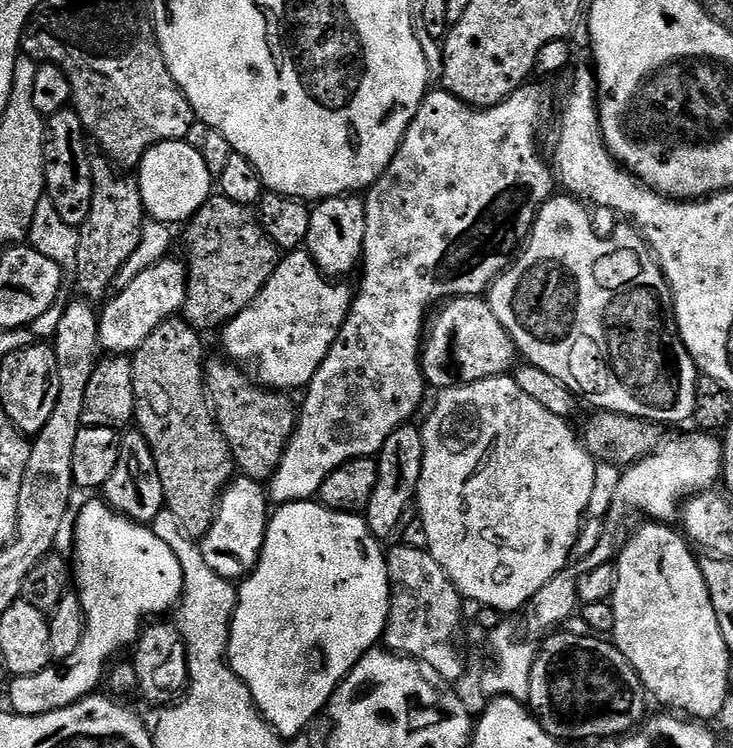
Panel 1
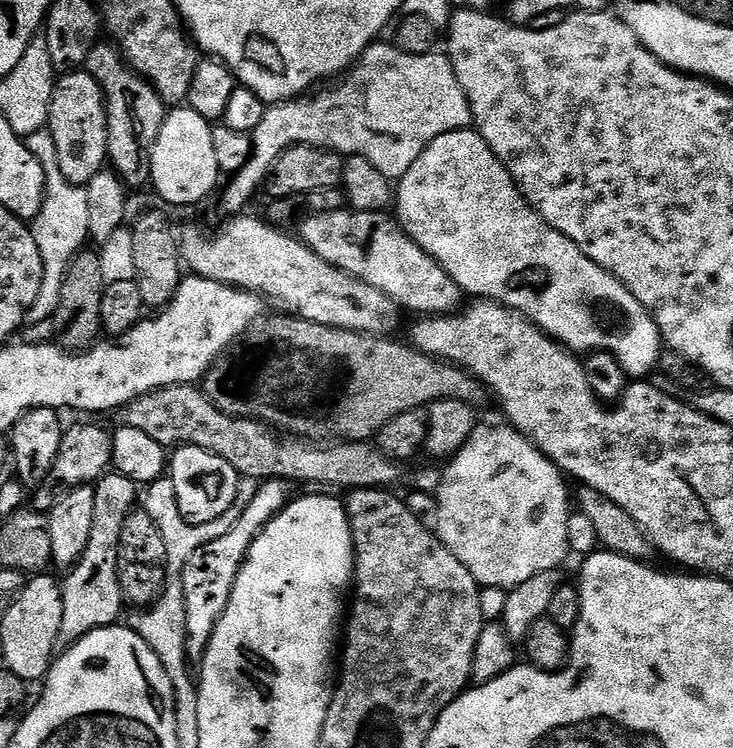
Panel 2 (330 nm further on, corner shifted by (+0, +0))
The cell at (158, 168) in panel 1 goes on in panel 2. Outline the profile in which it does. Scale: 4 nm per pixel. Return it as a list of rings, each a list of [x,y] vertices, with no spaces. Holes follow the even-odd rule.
[[[176,106],[164,117],[164,124],[150,149],[150,184],[156,195],[168,206],[193,206],[204,200],[216,188],[216,179],[222,176],[218,158],[214,158],[213,125],[193,108]]]

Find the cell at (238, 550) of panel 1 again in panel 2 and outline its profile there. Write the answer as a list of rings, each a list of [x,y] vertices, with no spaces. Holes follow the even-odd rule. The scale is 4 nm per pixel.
[[[189,444],[177,447],[171,453],[166,472],[172,475],[172,496],[176,499],[176,508],[180,516],[188,524],[212,524],[220,520],[232,508],[236,494],[240,490],[242,477],[226,462],[226,458],[218,458],[218,454],[210,454],[210,450],[202,450]]]

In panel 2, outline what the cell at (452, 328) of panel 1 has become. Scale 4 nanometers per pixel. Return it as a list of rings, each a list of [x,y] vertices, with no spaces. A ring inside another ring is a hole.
[[[236,214],[221,226],[217,232],[208,233],[206,229],[189,223],[183,233],[178,236],[180,255],[187,271],[193,276],[201,276],[207,280],[213,280],[219,284],[225,284],[231,288],[240,288],[243,292],[252,292],[253,295],[263,298],[265,301],[277,304],[279,311],[284,314],[299,316],[302,320],[309,320],[322,326],[341,328],[351,332],[363,332],[378,337],[392,334],[396,323],[402,317],[401,309],[390,297],[382,294],[382,290],[374,290],[374,286],[366,286],[358,278],[330,266],[314,250],[304,245],[304,241],[295,235],[287,236],[279,232],[279,227],[273,226],[267,219],[259,220],[249,214]]]

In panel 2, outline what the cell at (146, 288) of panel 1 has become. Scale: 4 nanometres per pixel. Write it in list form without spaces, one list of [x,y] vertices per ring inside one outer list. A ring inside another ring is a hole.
[[[374,42],[342,78],[316,91],[265,107],[262,122],[250,133],[252,153],[248,161],[224,188],[224,208],[228,214],[240,214],[247,209],[244,207],[255,198],[256,191],[265,187],[274,162],[296,144],[325,148],[345,158],[361,156],[378,166],[386,179],[396,182],[418,162],[418,154],[434,138],[472,124],[466,94],[447,55],[439,51],[415,56]]]

